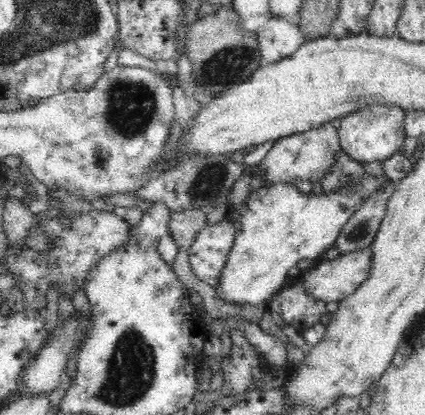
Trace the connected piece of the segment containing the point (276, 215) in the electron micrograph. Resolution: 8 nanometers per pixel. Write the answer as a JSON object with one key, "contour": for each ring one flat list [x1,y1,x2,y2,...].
{"contour":[[365,172,360,175,360,178,344,186,329,191,324,191,322,187,317,186,310,194,302,194,296,184,256,185,246,201,241,205,230,207,227,212,227,219,232,221,235,227,236,243,220,279,220,289,216,289,217,294,223,300,237,304,262,304,262,302,268,304,284,286,284,278,288,276,290,268,298,265,300,260,319,261,327,250,335,247,346,222,354,216,364,202,375,197,381,189,389,185,395,184,386,175,374,176]]}

